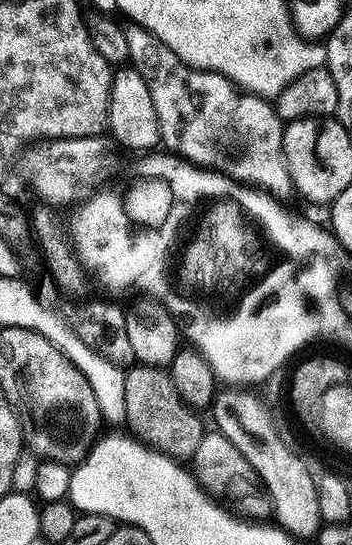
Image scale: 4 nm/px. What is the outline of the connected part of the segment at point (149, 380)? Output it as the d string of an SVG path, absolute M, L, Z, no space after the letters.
M140 365L128 368L123 394L127 401L124 426L130 427L132 438L140 439L145 446L152 447L168 459L192 460L207 427L201 424L201 415L181 399L168 370Z

